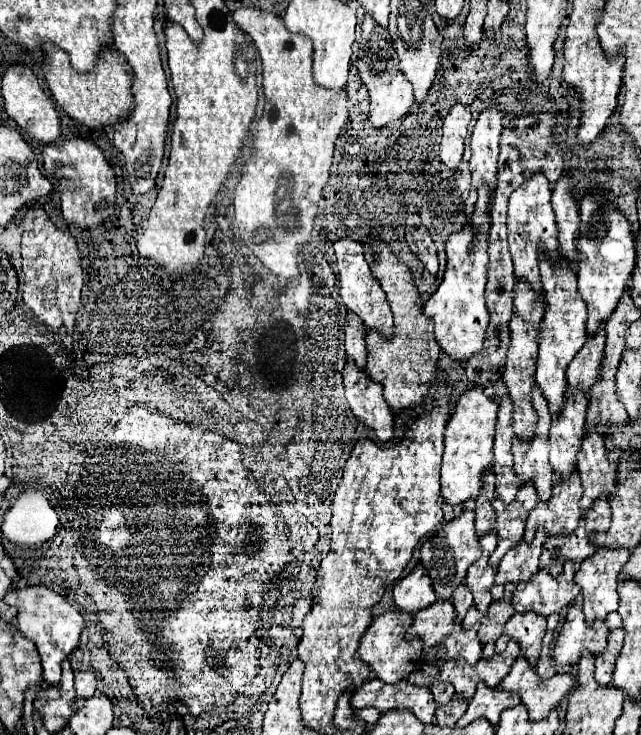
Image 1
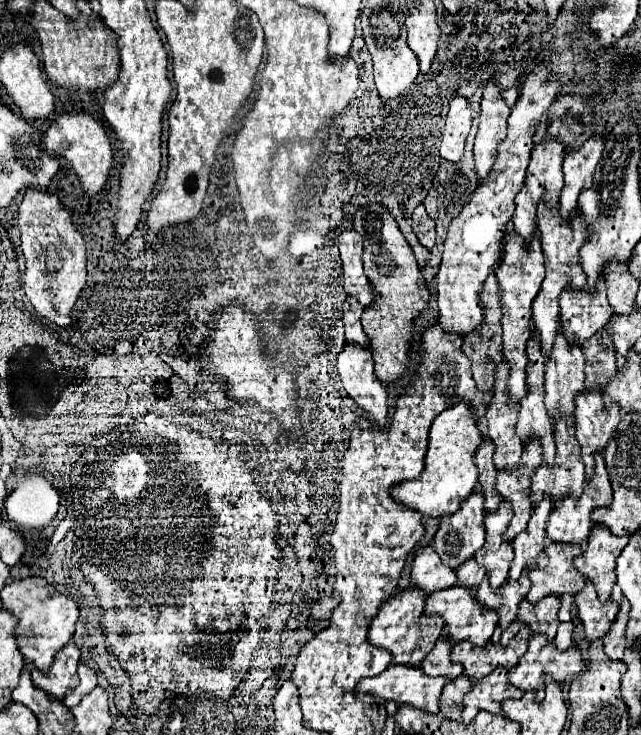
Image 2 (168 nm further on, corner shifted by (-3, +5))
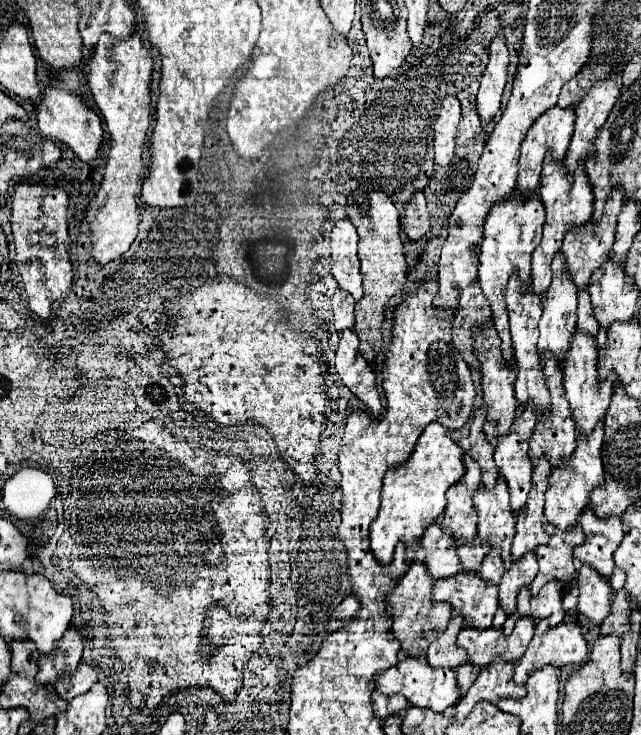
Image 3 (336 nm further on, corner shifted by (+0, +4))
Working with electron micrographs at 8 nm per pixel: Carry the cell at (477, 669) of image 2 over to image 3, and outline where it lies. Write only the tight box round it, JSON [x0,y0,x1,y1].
[458,617,534,667]

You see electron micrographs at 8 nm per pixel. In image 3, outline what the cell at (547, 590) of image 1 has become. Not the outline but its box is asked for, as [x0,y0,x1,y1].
[530,523,584,595]

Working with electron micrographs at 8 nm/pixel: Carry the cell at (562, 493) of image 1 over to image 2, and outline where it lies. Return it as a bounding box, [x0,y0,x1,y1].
[530,418,585,505]

